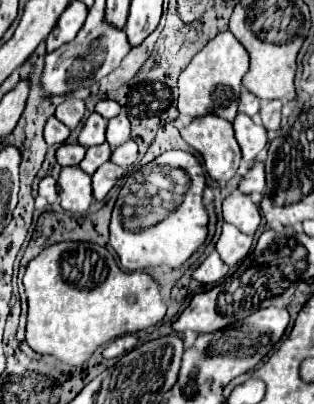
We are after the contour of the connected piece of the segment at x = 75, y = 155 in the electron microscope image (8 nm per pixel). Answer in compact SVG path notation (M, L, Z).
M63 143L57 149L57 161L61 167L65 165L79 165L85 157L85 147L79 143Z

